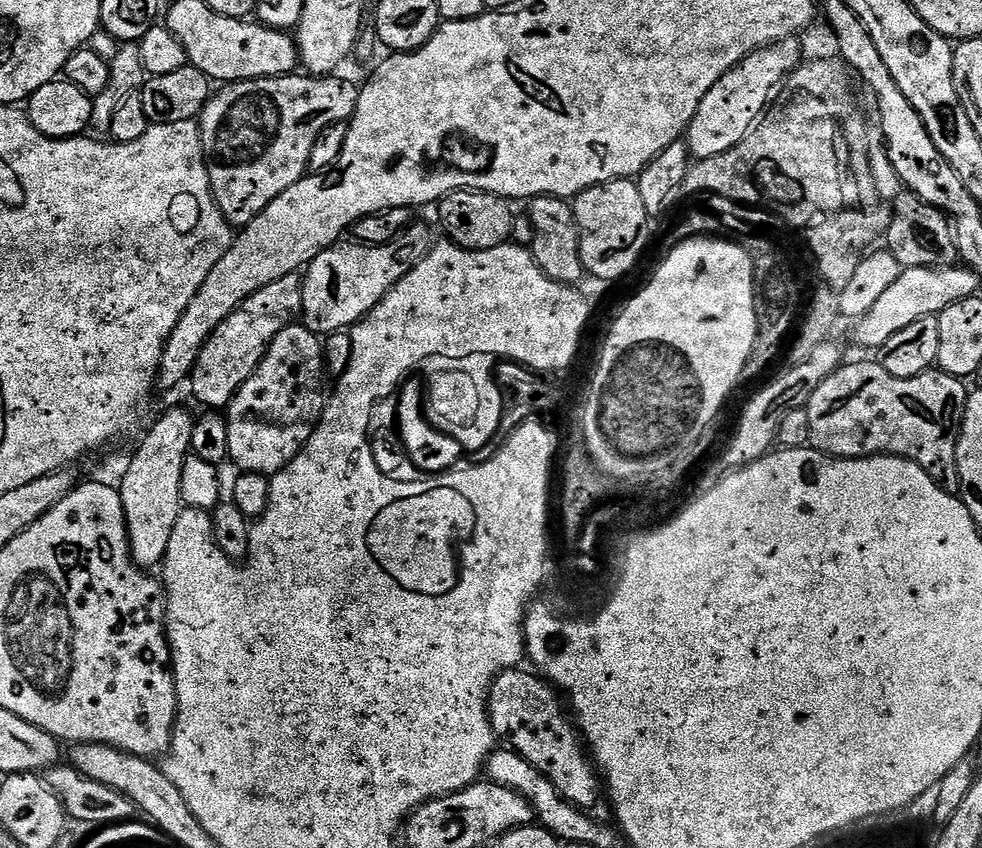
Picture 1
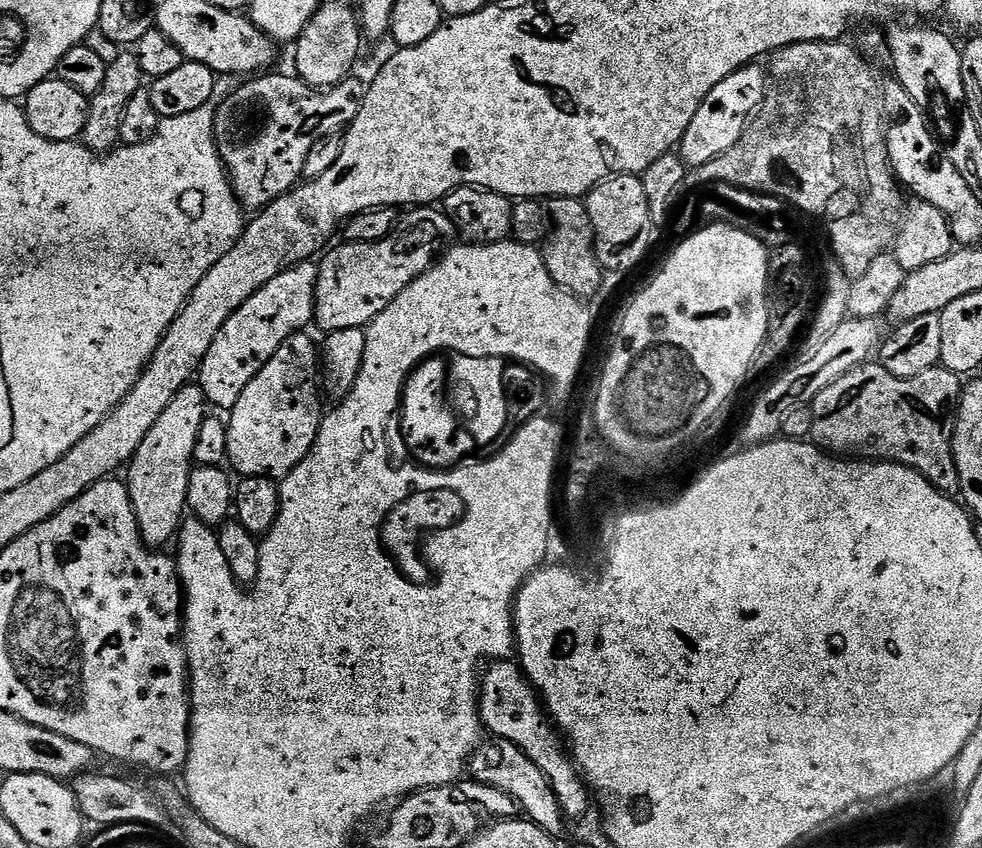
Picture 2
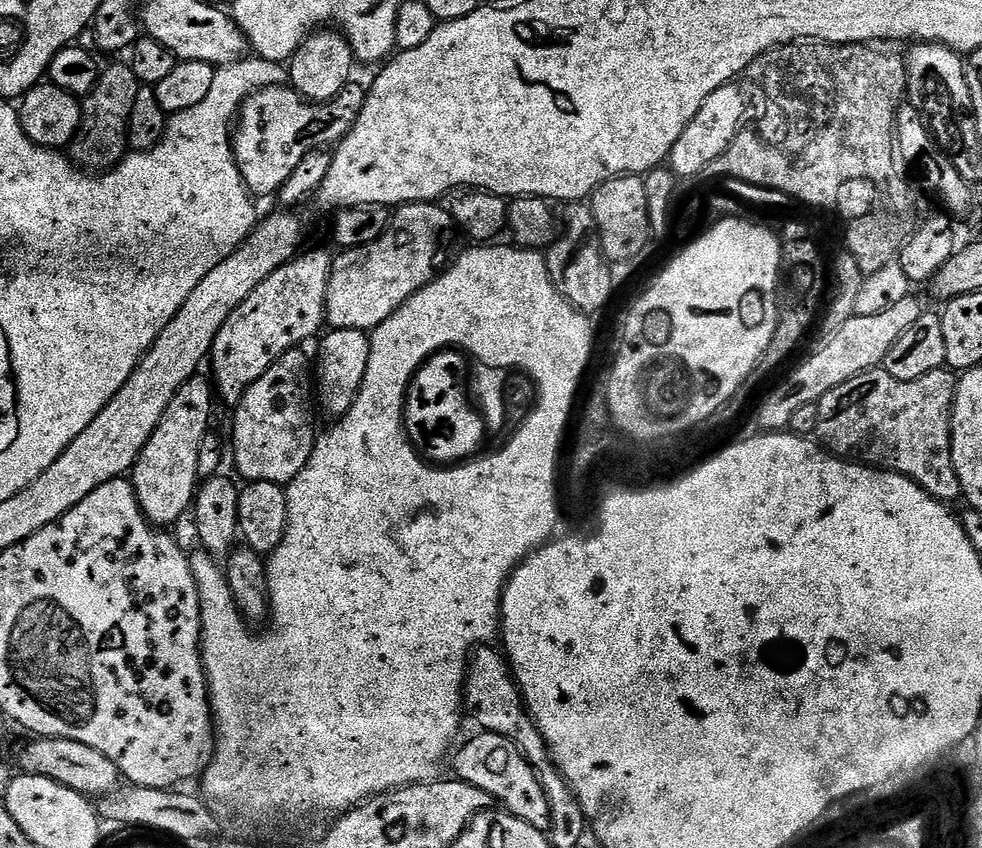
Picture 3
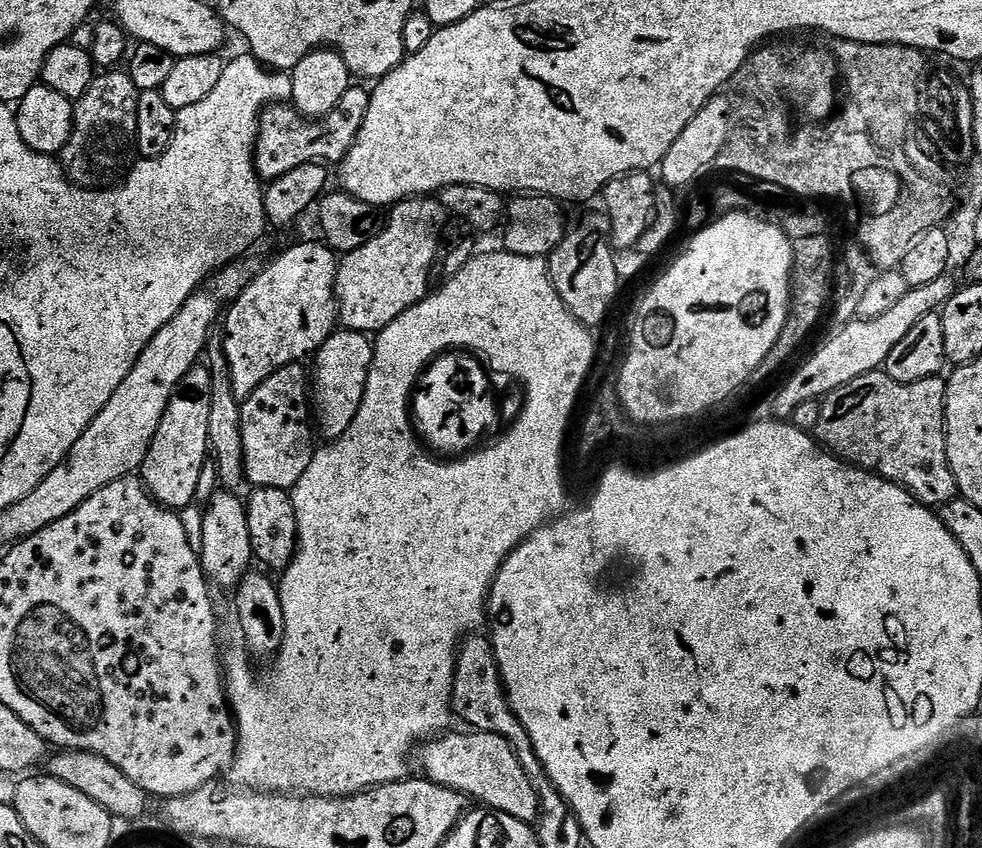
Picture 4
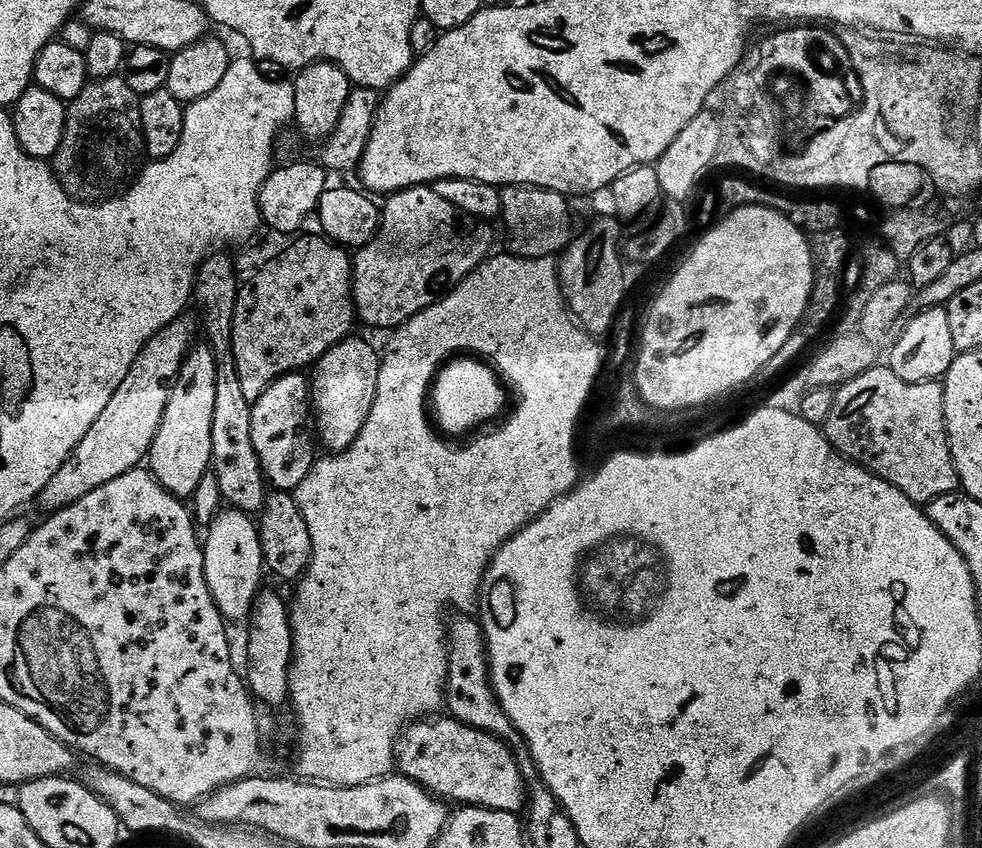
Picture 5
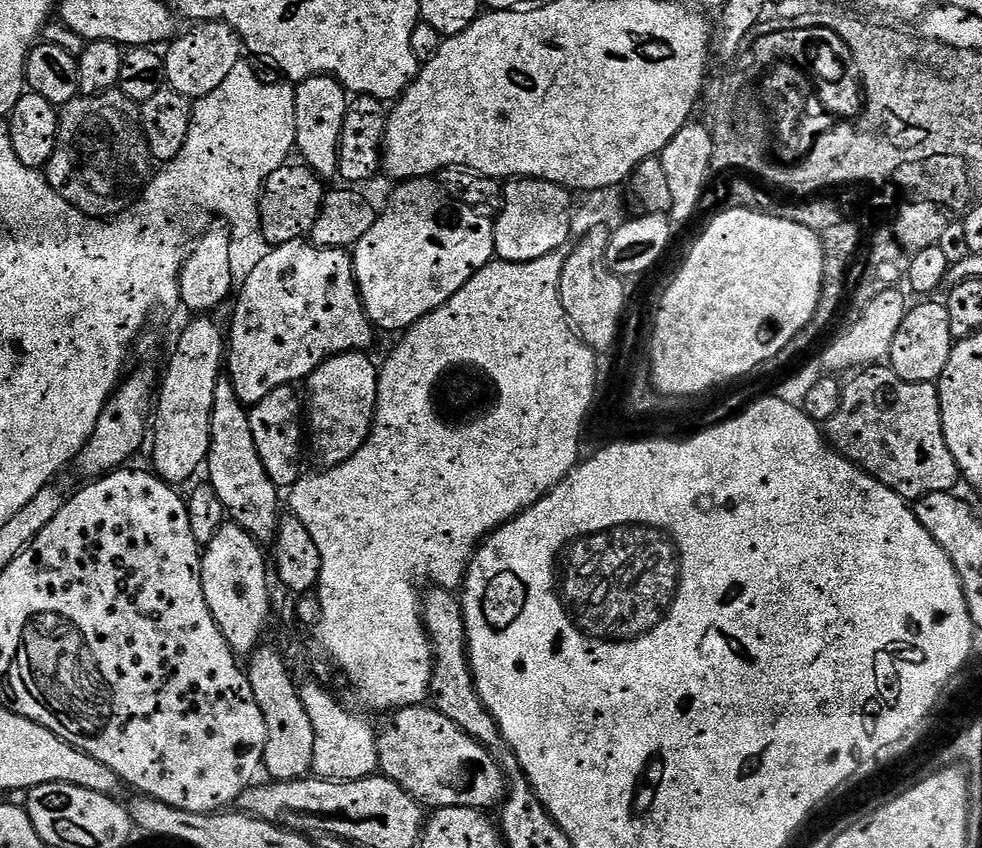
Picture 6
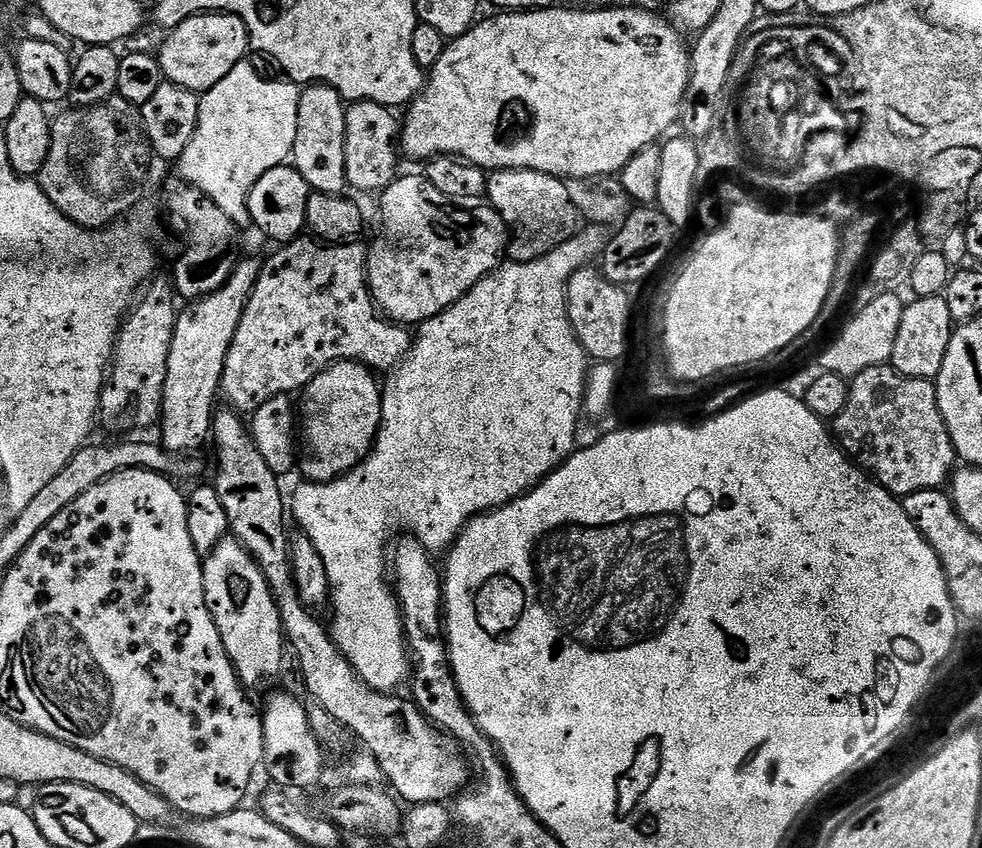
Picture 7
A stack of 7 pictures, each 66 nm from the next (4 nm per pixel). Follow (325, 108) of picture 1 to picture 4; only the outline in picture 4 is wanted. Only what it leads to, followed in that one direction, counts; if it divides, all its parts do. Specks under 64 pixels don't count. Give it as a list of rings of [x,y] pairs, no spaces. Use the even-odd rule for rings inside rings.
[[[353,86],[346,90],[342,102],[330,114],[319,118],[301,116],[295,107],[287,103],[273,104],[260,113],[260,128],[256,131],[254,163],[261,181],[271,182],[287,174],[295,167],[315,162],[339,165],[346,158],[368,109],[367,87]],[[365,88],[365,89],[364,89]],[[329,160],[329,161],[328,161]],[[332,163],[332,164],[331,164]]]

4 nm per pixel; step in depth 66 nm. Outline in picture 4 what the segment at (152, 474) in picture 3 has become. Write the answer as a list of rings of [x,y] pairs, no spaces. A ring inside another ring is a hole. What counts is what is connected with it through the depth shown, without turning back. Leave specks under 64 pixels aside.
[[[204,366],[191,368],[178,382],[168,399],[162,422],[154,434],[148,453],[138,472],[148,495],[166,508],[180,510],[183,504],[196,500],[202,466],[209,459],[207,431],[211,404],[212,373]]]

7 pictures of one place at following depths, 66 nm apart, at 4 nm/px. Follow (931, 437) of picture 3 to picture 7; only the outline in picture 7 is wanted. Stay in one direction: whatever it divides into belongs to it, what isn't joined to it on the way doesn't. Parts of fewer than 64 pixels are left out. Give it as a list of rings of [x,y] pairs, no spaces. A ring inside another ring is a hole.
[[[879,364],[851,377],[846,410],[842,410],[842,414],[838,414],[834,421],[834,439],[844,449],[844,455],[849,460],[897,498],[922,490],[943,489],[958,464],[944,415],[938,410],[935,383],[930,380],[912,380],[888,364]]]

